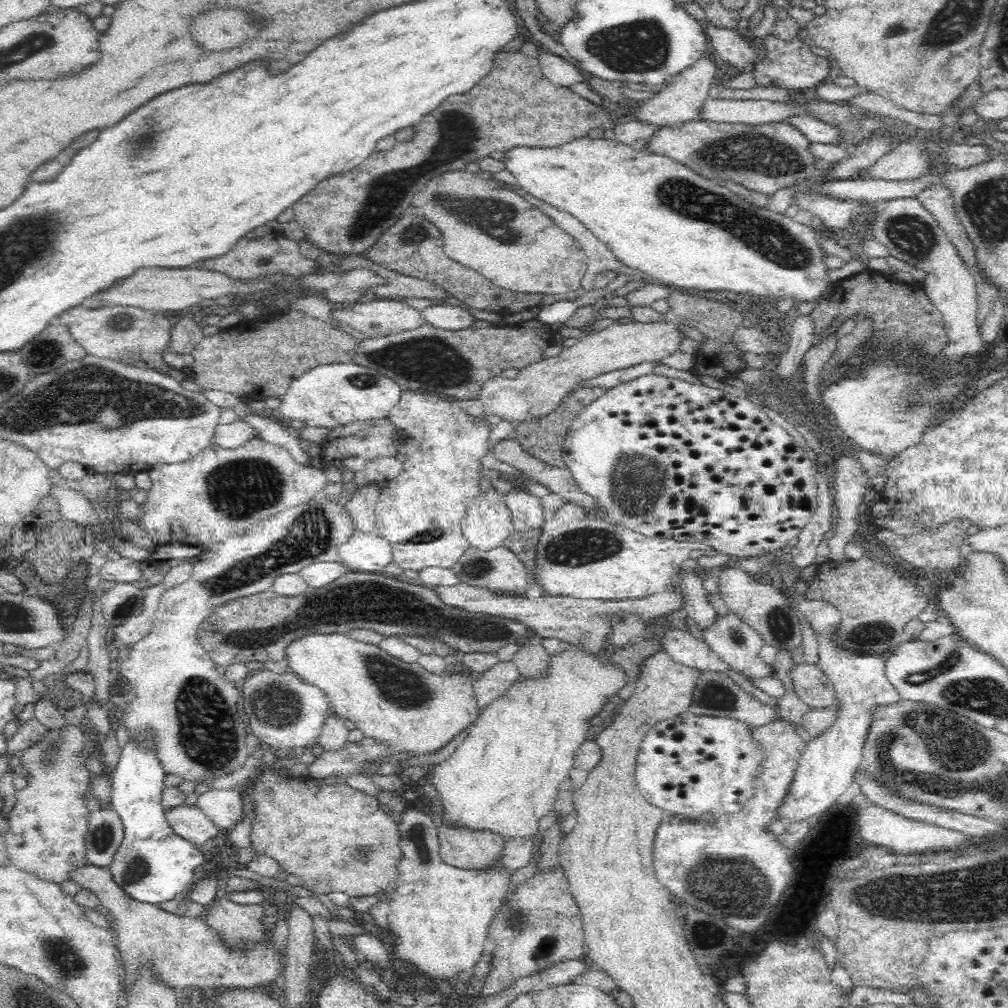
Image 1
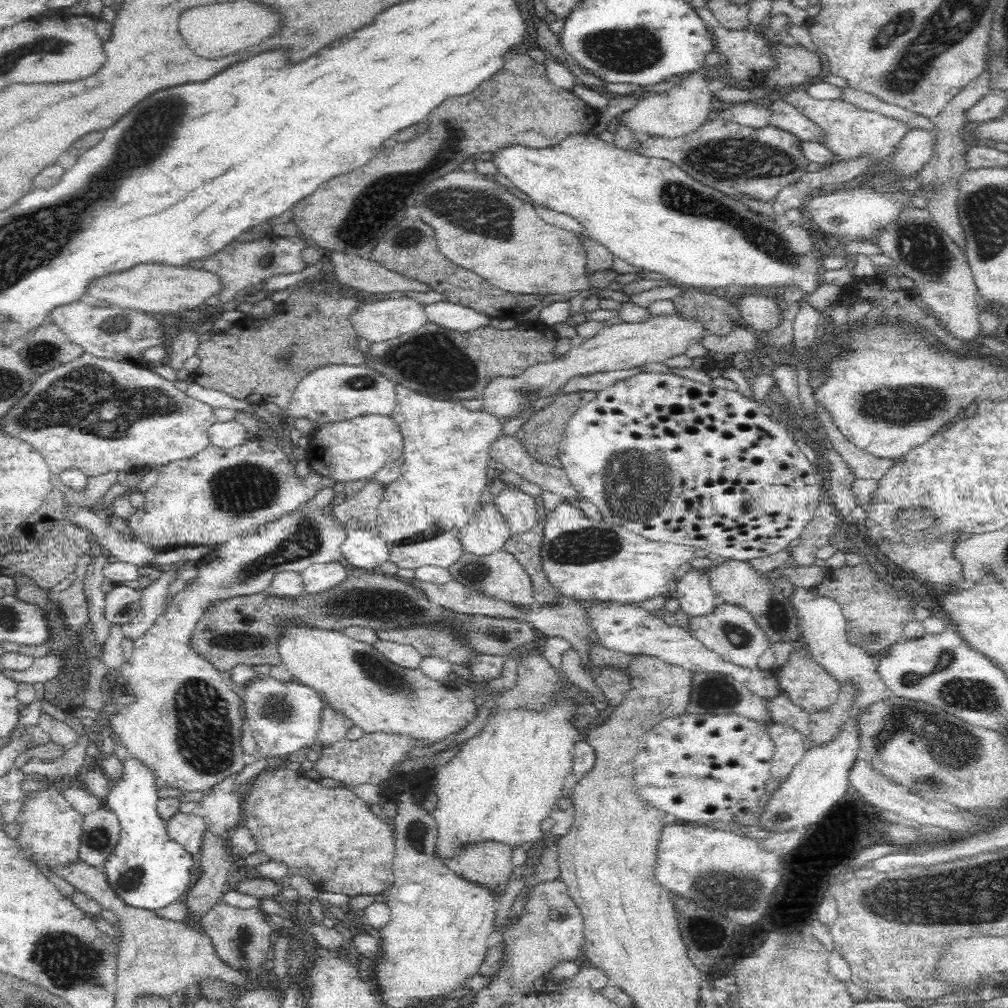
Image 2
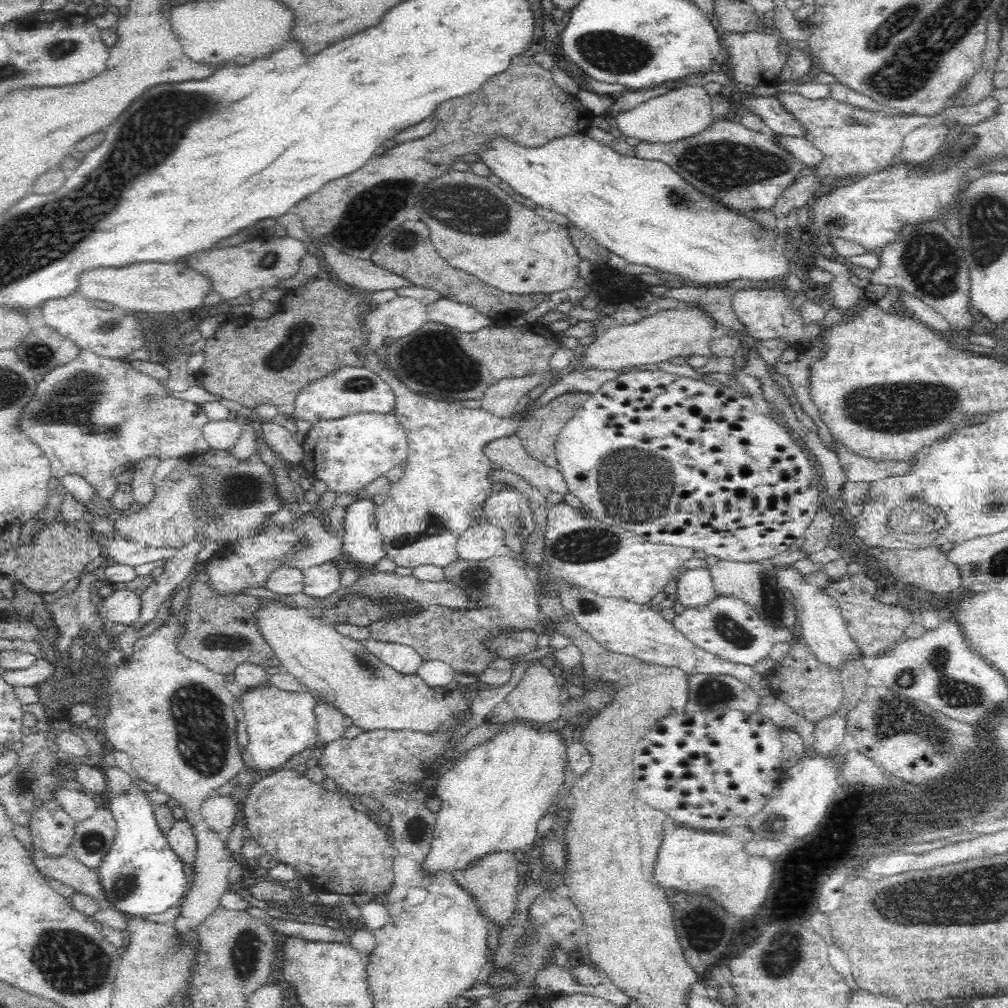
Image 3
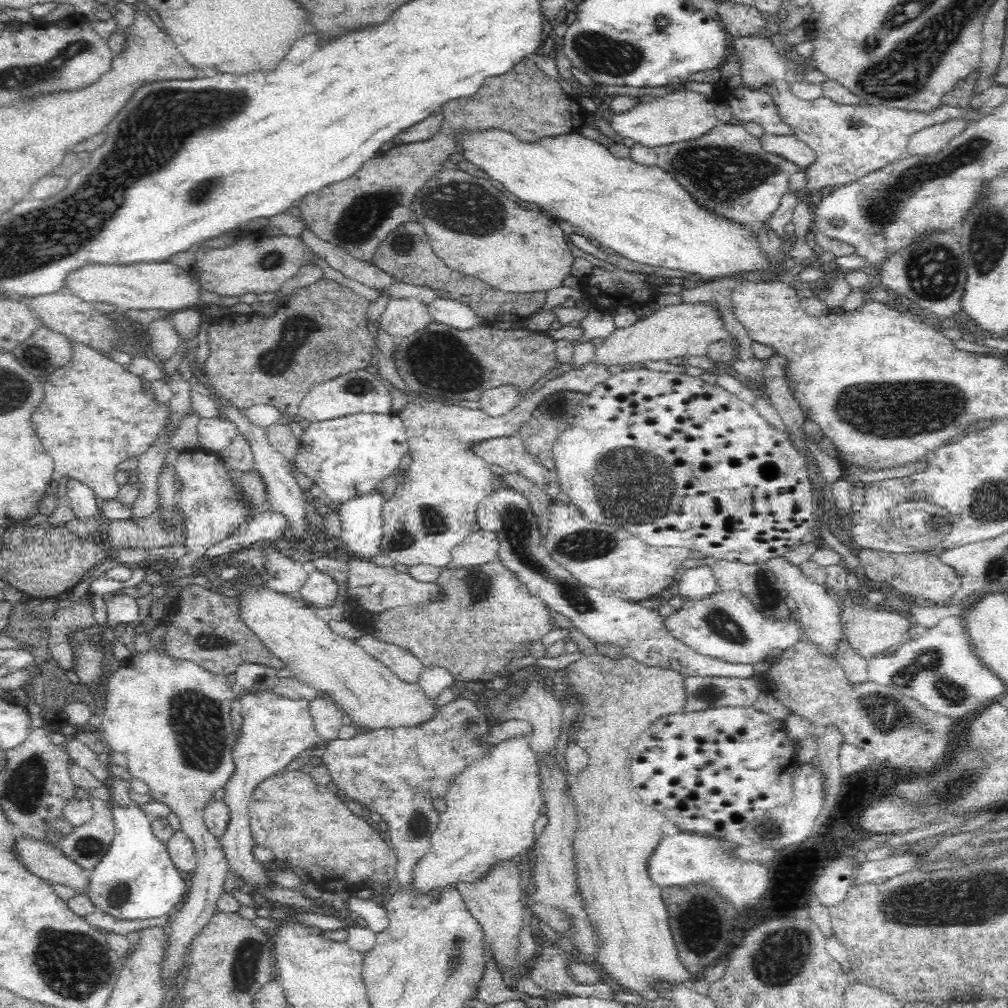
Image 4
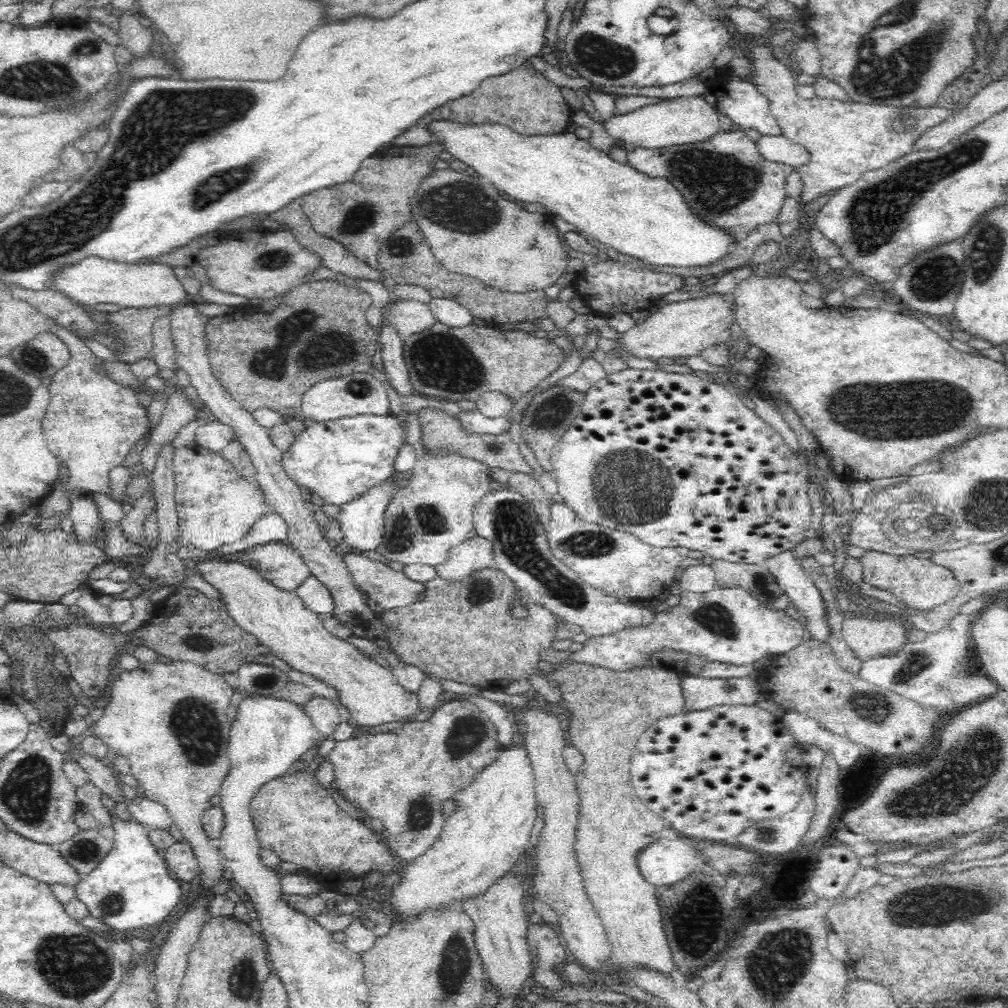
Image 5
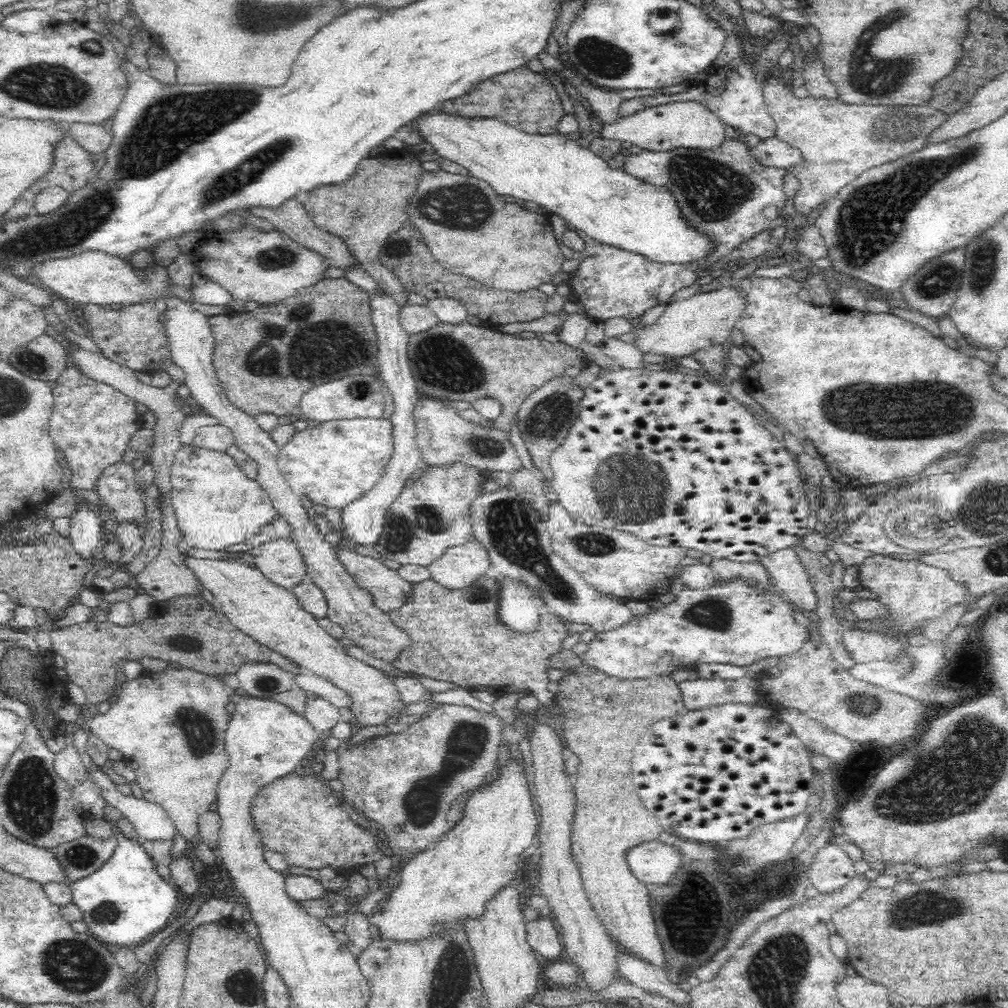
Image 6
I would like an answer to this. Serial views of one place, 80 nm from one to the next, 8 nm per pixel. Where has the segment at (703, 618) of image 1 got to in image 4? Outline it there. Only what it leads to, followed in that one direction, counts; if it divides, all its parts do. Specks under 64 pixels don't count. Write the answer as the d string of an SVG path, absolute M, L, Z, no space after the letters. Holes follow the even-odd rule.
M708 565L681 570L677 581L683 602L704 600L717 591L716 578Z

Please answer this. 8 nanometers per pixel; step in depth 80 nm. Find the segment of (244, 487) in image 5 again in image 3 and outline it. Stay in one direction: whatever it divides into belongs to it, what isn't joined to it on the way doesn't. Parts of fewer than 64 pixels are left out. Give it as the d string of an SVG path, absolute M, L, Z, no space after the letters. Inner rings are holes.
M192 542L178 549L178 554L156 572L156 577L141 595L139 617L129 626L134 632L140 632L150 620L156 618L158 608L167 600L168 595L178 586L196 565L195 554L204 546Z

